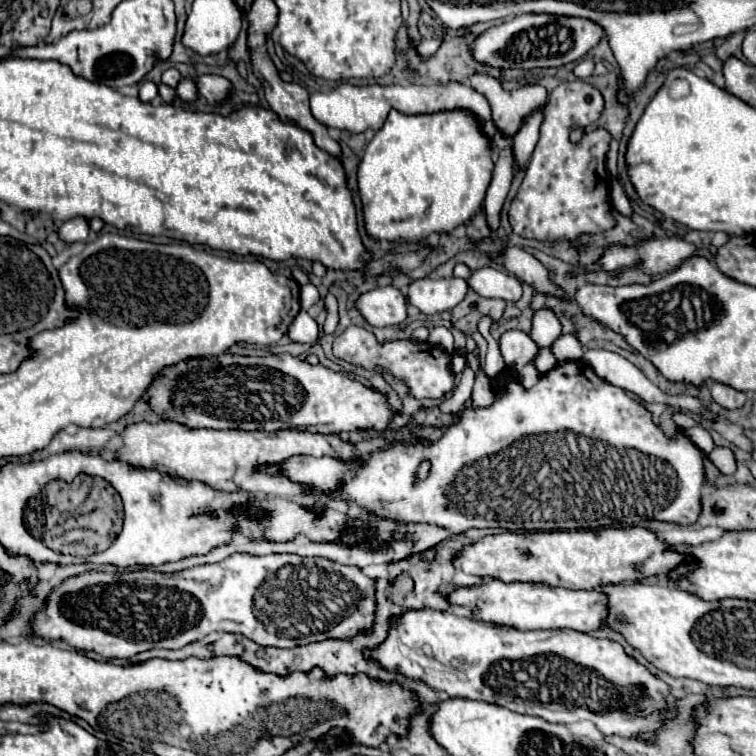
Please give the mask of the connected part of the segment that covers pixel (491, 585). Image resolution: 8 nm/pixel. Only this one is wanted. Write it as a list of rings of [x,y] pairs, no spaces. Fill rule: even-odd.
[[[493,579],[473,587],[459,587],[447,593],[451,605],[469,607],[473,619],[495,625],[507,625],[521,631],[527,629],[573,629],[581,633],[595,631],[605,625],[607,597],[601,591],[573,591],[563,587],[549,587],[543,583],[503,583]]]

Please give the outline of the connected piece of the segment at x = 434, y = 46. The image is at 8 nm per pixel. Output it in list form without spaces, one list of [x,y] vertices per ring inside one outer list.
[[[421,39],[417,45],[417,51],[421,57],[429,57],[439,49],[439,45],[441,45],[439,39]]]

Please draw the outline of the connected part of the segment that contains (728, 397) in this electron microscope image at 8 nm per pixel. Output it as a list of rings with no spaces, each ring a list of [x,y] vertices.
[[[707,381],[709,385],[709,391],[713,395],[713,401],[719,403],[721,407],[725,409],[737,409],[737,407],[743,407],[745,403],[745,393],[743,391],[737,391],[725,383],[719,383],[719,381]]]

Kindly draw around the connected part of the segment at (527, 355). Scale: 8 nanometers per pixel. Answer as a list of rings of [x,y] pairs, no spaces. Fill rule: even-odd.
[[[521,331],[503,333],[503,337],[499,339],[499,345],[501,345],[501,355],[505,363],[515,365],[515,369],[521,369],[523,365],[531,363],[537,353],[537,345],[531,341],[527,333],[521,333]]]

